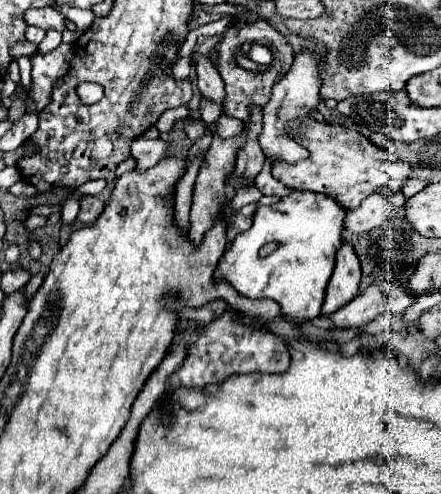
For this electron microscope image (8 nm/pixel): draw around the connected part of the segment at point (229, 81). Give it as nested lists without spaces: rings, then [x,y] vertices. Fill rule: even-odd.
[[[265,19],[229,27],[217,45],[217,53],[219,53],[217,69],[225,81],[223,109],[227,115],[233,115],[233,117],[241,119],[243,123],[247,123],[251,119],[251,107],[265,107],[265,103],[269,101],[273,83],[277,83],[285,75],[285,71],[291,69],[291,63],[293,63],[293,49],[287,43],[287,37],[281,35]],[[243,43],[259,43],[259,45],[267,47],[273,55],[273,61],[269,65],[251,63],[249,57],[243,57]]]

